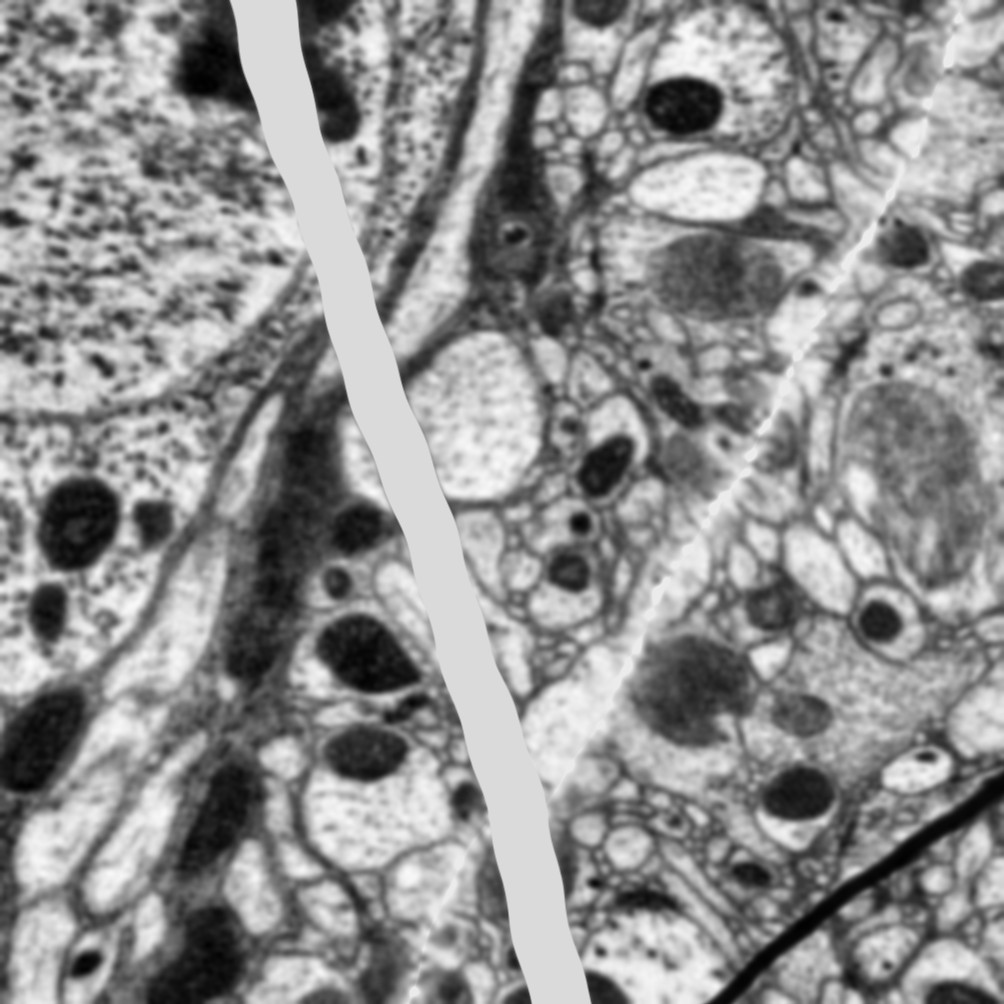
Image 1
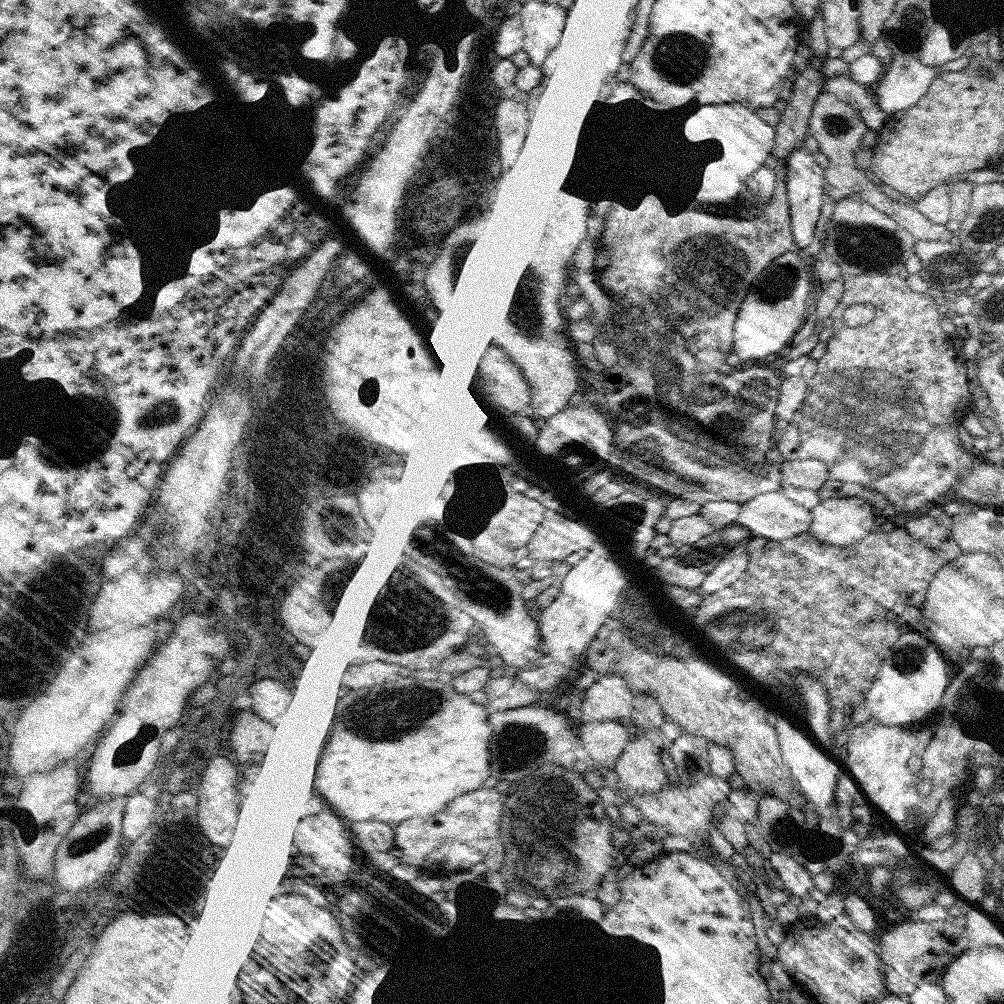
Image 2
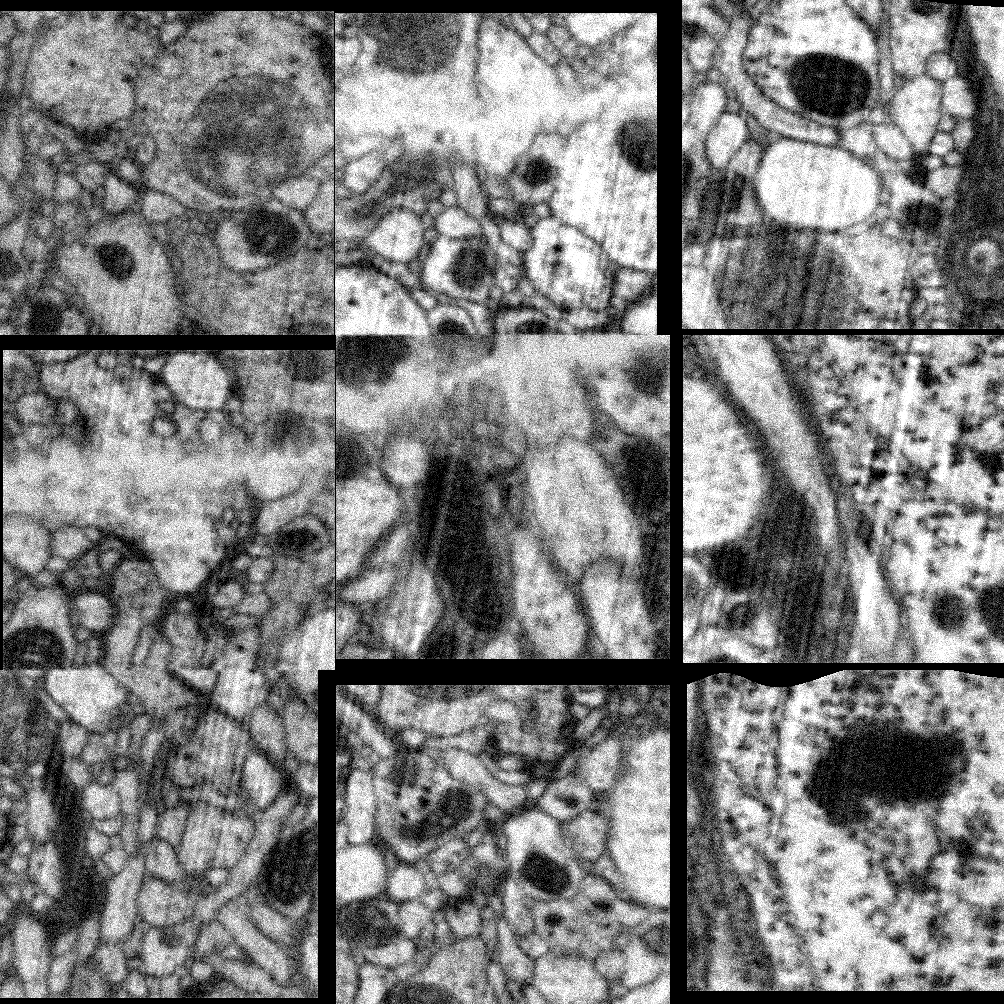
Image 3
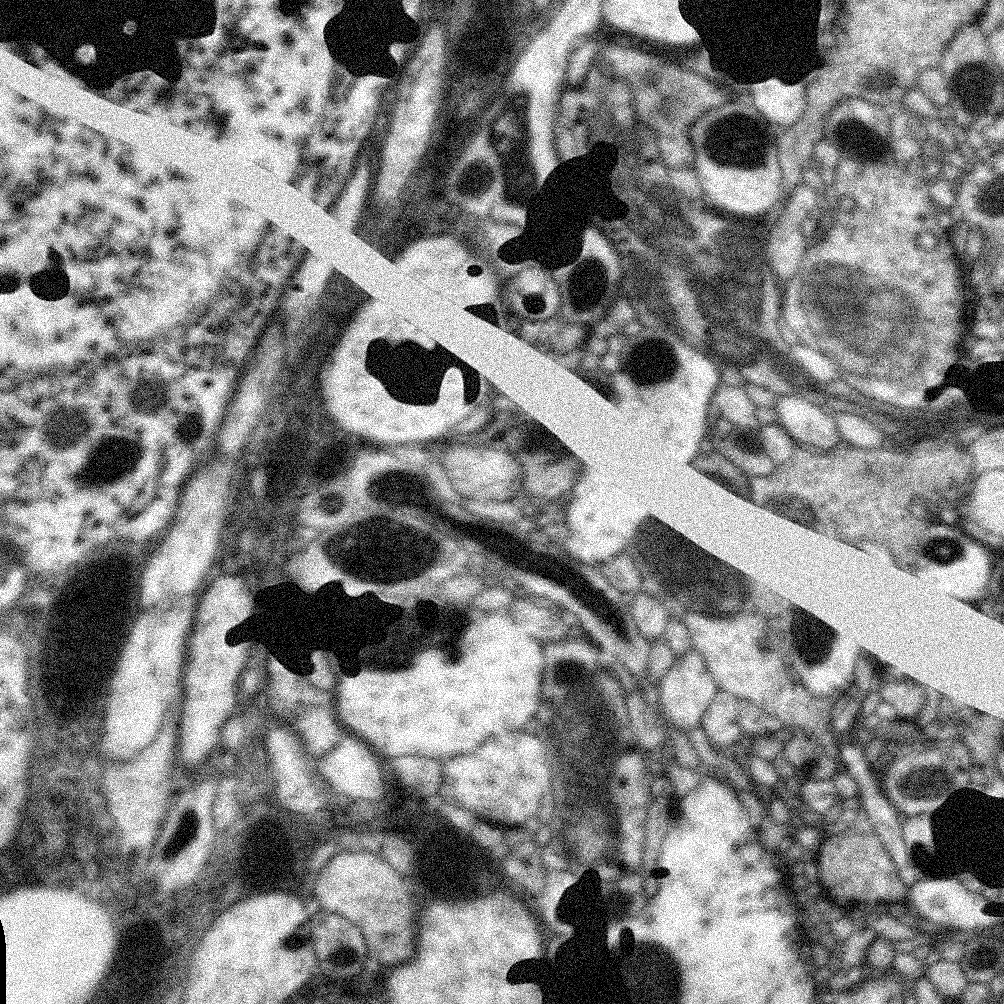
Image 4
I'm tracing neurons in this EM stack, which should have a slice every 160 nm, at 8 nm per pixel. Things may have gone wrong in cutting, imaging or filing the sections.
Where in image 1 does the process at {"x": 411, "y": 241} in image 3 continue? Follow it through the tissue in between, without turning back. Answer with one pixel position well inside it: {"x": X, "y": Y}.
{"x": 626, "y": 848}

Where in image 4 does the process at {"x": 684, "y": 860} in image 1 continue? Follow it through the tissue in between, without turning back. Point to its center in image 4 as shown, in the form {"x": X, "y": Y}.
{"x": 649, "y": 615}

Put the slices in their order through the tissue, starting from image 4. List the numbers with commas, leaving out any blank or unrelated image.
4, 2, 1, 3

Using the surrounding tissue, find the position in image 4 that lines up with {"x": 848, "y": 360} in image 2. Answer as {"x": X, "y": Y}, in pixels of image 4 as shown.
{"x": 839, "y": 254}

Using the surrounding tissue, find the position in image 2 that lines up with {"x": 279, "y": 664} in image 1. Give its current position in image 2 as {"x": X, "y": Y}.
{"x": 276, "y": 606}

